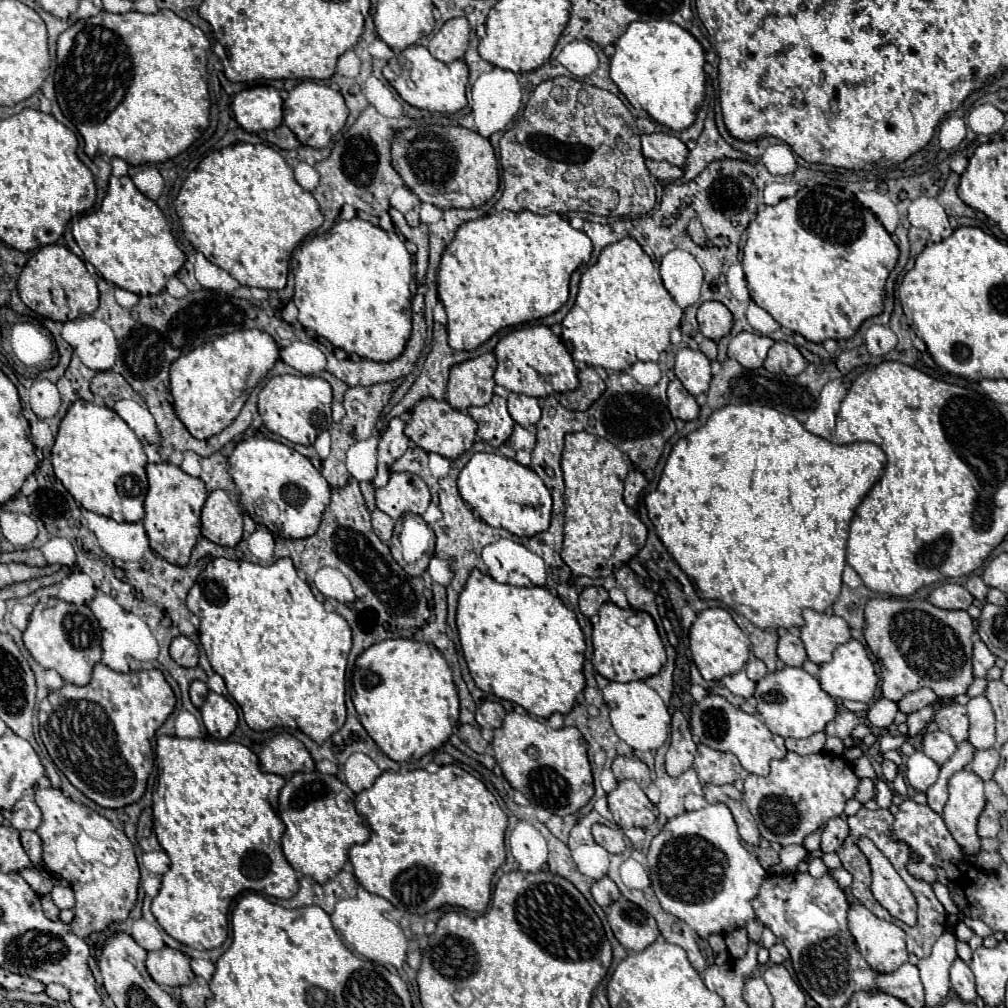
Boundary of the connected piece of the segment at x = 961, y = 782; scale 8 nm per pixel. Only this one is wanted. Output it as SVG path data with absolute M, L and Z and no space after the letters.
M962 769L948 779L948 801L942 819L956 843L972 855L980 851L976 823L984 805L984 781L976 773Z

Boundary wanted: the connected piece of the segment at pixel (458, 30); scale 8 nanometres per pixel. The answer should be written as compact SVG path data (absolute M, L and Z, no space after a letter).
M466 17L450 19L442 25L442 29L430 39L428 51L442 63L456 61L464 55L470 41L470 25Z

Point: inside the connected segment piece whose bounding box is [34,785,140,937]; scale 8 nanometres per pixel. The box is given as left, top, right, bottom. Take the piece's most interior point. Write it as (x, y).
(104, 894)

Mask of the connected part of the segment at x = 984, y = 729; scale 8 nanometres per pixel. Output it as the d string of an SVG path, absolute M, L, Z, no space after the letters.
M984 695L970 697L966 709L968 709L968 717L970 717L968 741L976 749L994 747L994 711L990 709L990 701Z

